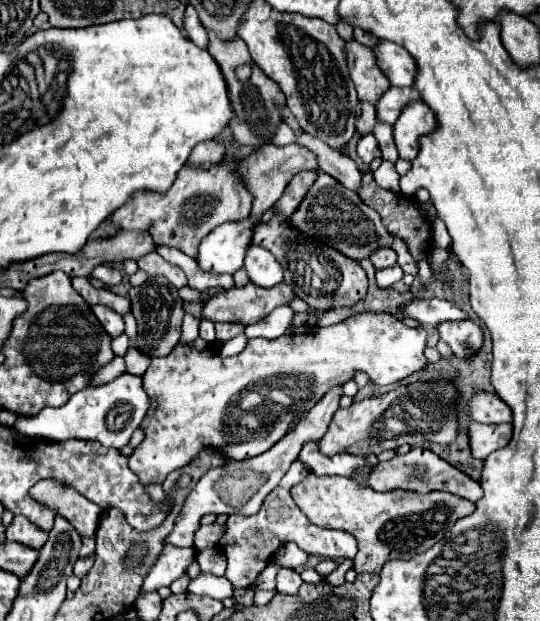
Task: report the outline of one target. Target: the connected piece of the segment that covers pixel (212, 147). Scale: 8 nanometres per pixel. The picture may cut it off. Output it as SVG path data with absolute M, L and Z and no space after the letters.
M205 141L205 143L199 143L199 147L195 147L195 151L189 155L189 165L193 167L203 167L203 169L209 169L211 165L219 163L223 159L223 145L219 141Z

